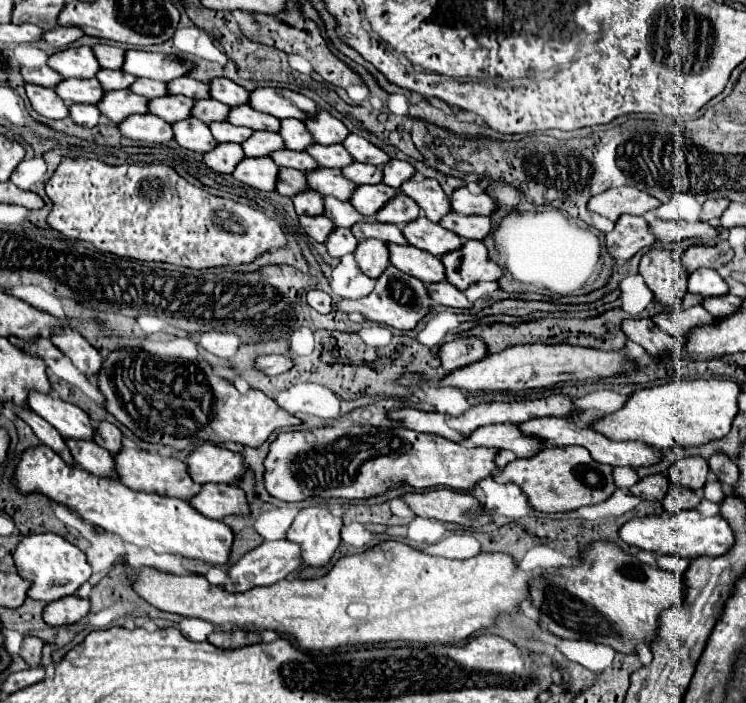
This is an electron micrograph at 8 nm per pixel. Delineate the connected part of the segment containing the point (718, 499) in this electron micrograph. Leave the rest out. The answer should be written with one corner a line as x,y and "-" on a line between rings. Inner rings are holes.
710,477
708,483
704,485
704,499
712,501
712,503
722,503
724,497
726,497
726,493
724,493
720,481
716,481
714,477

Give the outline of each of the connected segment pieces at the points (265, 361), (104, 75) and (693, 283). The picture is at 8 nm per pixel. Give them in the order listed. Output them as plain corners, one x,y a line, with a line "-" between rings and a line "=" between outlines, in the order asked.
264,355
264,357
258,357
258,361
256,361
256,369
266,375
286,373
292,369
292,365
294,365
294,361
284,355
=
100,69
96,79
102,83
106,91
116,91
116,89
128,89
136,77
124,73
124,71
112,71
112,69
=
698,269
688,279
688,291
708,299
708,297
726,295
728,293
728,285
716,271
712,271
712,269

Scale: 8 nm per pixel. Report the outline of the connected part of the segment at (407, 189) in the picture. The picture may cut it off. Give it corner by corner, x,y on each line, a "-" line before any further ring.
414,175
400,187
400,191
404,195
412,197
412,201
416,201
418,207
424,211
424,215
434,223
440,223
440,217
444,217
444,213
452,211
450,199
444,195
444,191
436,179

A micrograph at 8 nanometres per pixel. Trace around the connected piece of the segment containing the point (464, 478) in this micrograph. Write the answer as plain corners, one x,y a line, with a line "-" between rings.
318,427
312,431
280,433
270,445
264,459
264,487
280,501
326,501
326,499
370,499
394,487
414,487
418,491
430,487
452,487
458,491
472,489
480,479
492,475
496,469
496,449
466,449
460,443
436,435
416,433
404,427

